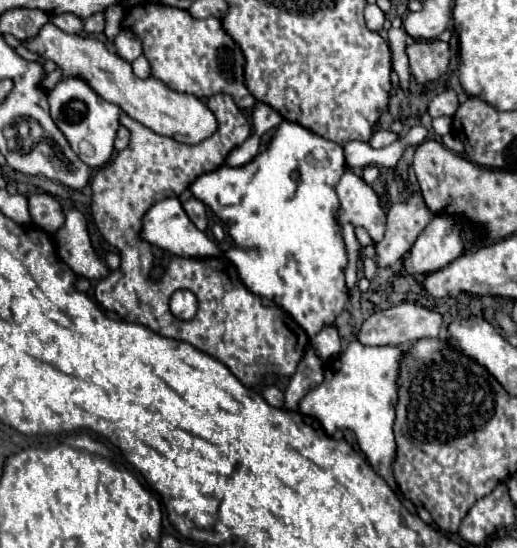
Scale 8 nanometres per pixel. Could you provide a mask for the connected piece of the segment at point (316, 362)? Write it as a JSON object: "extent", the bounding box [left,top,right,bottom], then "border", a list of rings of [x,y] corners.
{"extent":[286,346,324,410],"border":[[[308,346],[302,362],[298,364],[296,374],[290,378],[290,384],[286,388],[286,408],[288,410],[296,410],[300,398],[314,386],[318,386],[318,382],[322,382],[324,378],[324,364],[322,360],[314,354],[312,346]]]}

